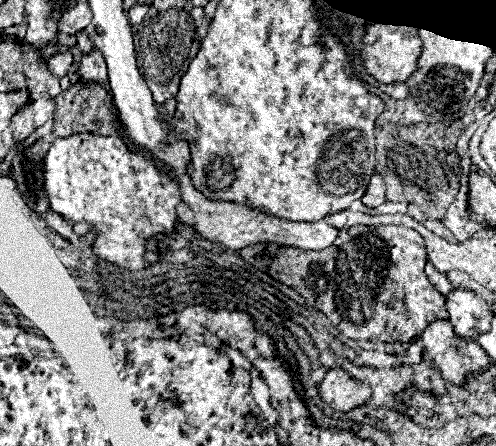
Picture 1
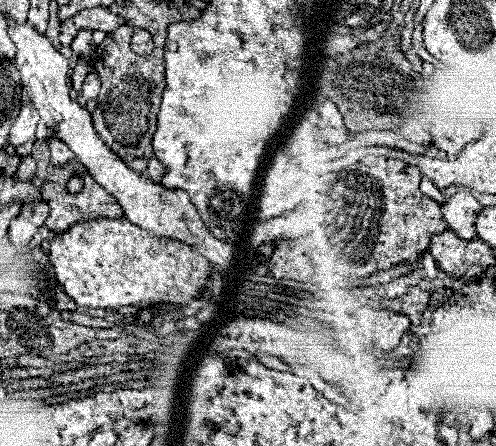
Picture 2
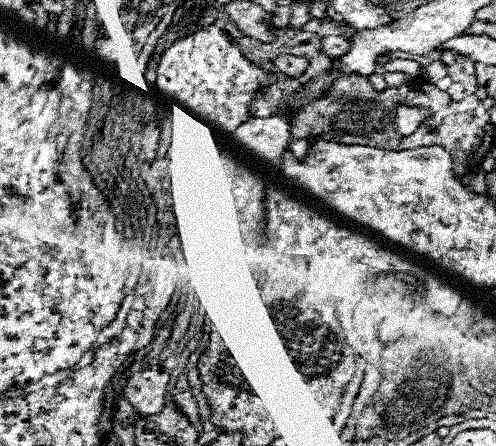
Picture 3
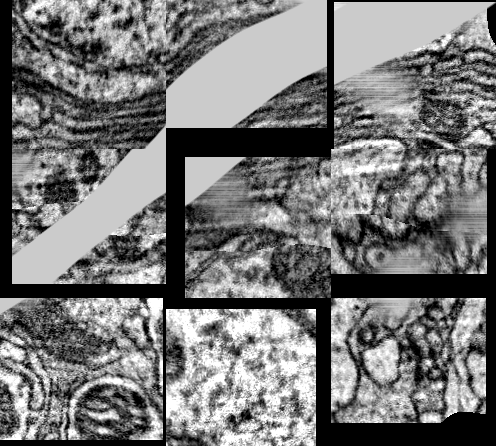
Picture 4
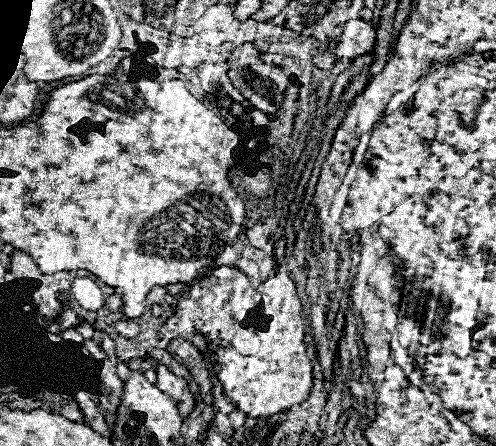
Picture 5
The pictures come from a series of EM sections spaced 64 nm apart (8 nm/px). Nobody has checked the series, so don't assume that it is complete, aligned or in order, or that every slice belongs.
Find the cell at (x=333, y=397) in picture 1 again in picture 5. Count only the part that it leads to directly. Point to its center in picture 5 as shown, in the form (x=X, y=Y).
(x=358, y=36)

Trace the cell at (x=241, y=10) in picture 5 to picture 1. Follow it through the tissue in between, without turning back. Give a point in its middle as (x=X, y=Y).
(x=470, y=315)

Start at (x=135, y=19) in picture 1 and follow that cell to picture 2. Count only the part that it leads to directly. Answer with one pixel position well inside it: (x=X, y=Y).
(x=92, y=88)

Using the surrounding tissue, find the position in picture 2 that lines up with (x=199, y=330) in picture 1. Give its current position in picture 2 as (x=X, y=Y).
(x=219, y=354)

